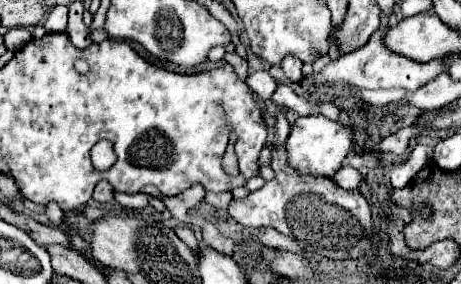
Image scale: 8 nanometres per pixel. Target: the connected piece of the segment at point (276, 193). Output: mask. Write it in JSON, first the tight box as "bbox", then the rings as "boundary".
{"bbox":[229,113,375,259],"boundary":[[[277,113],[275,119],[275,141],[271,149],[271,169],[275,179],[267,181],[261,189],[249,193],[245,199],[233,199],[229,203],[229,215],[245,225],[245,227],[275,227],[281,235],[295,239],[295,223],[297,223],[297,239],[295,243],[303,251],[311,251],[313,257],[321,259],[359,259],[363,257],[375,241],[373,217],[367,199],[361,193],[345,191],[333,183],[329,177],[313,177],[301,175],[287,165],[285,157],[285,139],[289,135],[289,123],[285,113]]]}

